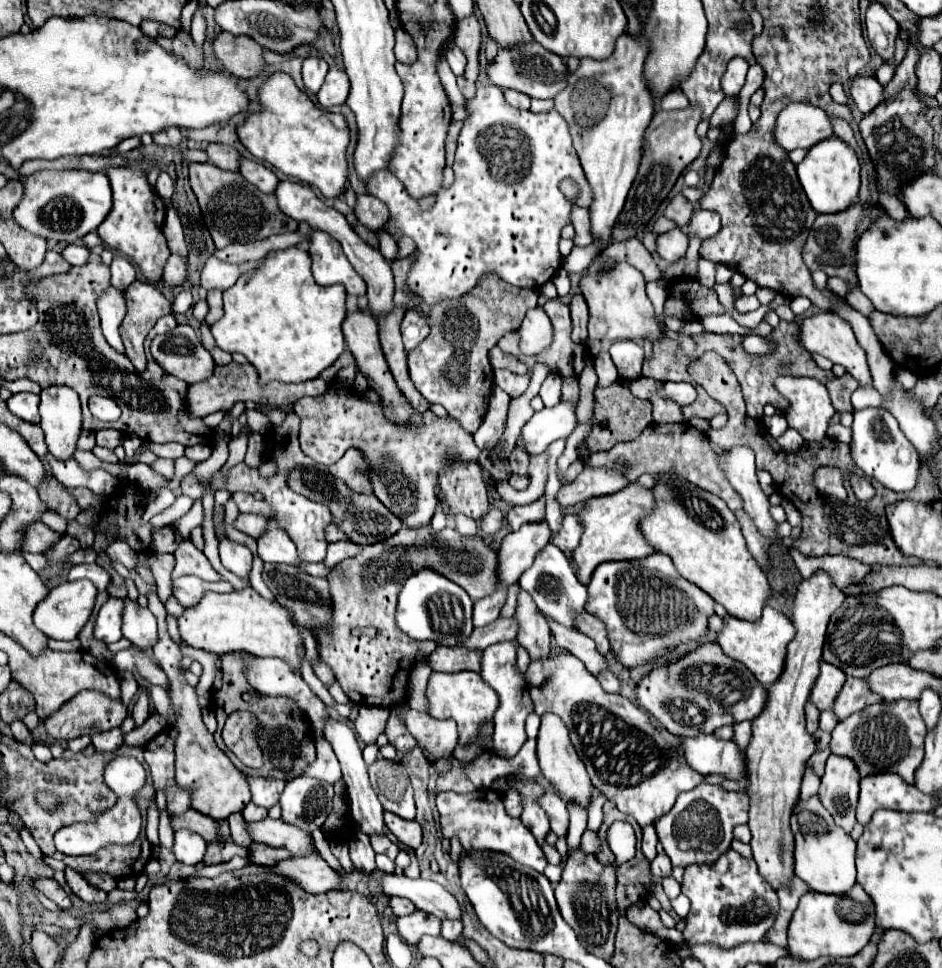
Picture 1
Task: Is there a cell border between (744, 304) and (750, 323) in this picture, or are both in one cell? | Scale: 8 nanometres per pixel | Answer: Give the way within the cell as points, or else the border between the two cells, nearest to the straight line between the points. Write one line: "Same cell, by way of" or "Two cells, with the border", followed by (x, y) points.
Two cells, with the border (741, 317), (743, 315), (746, 315), (748, 312), (756, 311), (761, 305)

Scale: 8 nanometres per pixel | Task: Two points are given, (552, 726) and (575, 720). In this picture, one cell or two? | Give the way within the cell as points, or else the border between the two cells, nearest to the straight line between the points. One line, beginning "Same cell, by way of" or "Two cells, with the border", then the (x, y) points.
Two cells, with the border (541, 717), (546, 712), (551, 711), (551, 713), (557, 714), (560, 718), (564, 719), (572, 744), (578, 756), (584, 762), (594, 788), (599, 793)

